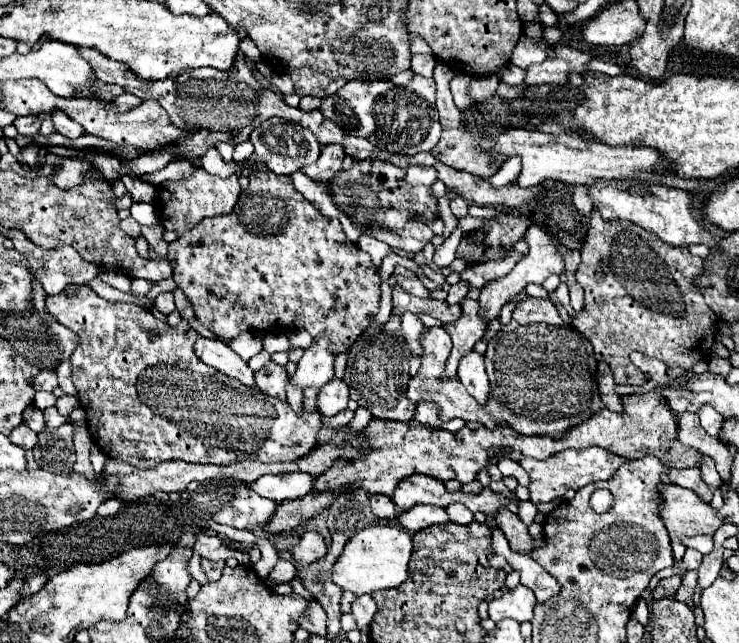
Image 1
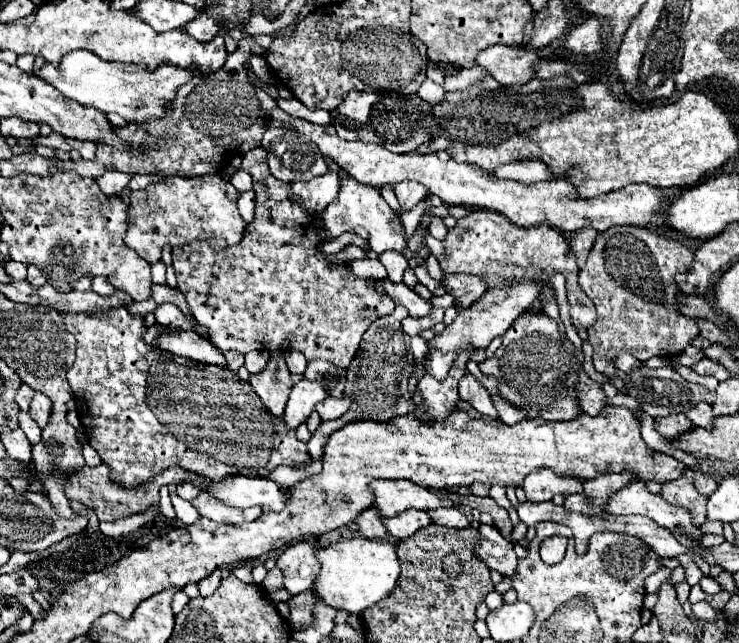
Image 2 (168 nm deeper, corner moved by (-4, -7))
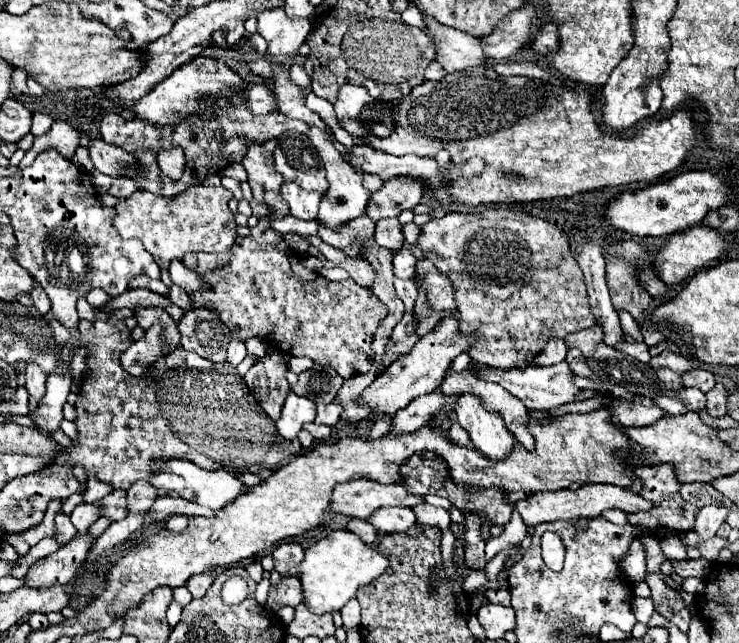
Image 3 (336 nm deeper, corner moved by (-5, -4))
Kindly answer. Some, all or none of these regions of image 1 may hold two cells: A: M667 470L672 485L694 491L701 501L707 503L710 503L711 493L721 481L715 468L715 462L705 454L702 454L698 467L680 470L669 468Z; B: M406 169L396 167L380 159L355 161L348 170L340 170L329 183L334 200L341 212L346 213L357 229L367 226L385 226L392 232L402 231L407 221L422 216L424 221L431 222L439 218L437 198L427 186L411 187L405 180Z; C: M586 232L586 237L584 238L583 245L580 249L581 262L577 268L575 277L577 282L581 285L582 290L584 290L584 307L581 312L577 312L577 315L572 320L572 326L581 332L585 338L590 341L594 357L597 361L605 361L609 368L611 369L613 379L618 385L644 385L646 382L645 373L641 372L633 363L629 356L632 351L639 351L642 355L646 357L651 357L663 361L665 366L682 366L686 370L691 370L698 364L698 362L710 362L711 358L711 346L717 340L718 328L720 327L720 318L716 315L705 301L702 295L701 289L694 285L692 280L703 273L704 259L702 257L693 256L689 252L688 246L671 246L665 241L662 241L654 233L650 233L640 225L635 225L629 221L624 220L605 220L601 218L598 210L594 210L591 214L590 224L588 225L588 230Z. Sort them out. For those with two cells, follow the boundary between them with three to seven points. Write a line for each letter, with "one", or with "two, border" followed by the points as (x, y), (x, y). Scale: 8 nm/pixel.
A: two, border (698, 467), (700, 478), (712, 489)
B: one
C: one

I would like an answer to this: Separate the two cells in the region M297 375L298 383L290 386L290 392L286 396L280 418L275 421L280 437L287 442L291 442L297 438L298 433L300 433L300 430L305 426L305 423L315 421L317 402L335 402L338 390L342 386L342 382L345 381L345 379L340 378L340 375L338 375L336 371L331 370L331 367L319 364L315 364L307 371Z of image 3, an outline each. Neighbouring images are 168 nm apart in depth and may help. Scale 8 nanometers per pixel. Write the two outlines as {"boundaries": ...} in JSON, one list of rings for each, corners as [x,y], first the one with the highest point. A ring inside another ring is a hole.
{"boundaries":[[[[315,364],[298,375],[298,383],[290,386],[290,392],[301,395],[314,402],[335,402],[338,390],[345,379],[340,378],[331,367]]],[[[292,392],[286,396],[280,418],[275,421],[280,437],[291,442],[297,438],[305,423],[311,423],[316,418],[317,402]]]]}

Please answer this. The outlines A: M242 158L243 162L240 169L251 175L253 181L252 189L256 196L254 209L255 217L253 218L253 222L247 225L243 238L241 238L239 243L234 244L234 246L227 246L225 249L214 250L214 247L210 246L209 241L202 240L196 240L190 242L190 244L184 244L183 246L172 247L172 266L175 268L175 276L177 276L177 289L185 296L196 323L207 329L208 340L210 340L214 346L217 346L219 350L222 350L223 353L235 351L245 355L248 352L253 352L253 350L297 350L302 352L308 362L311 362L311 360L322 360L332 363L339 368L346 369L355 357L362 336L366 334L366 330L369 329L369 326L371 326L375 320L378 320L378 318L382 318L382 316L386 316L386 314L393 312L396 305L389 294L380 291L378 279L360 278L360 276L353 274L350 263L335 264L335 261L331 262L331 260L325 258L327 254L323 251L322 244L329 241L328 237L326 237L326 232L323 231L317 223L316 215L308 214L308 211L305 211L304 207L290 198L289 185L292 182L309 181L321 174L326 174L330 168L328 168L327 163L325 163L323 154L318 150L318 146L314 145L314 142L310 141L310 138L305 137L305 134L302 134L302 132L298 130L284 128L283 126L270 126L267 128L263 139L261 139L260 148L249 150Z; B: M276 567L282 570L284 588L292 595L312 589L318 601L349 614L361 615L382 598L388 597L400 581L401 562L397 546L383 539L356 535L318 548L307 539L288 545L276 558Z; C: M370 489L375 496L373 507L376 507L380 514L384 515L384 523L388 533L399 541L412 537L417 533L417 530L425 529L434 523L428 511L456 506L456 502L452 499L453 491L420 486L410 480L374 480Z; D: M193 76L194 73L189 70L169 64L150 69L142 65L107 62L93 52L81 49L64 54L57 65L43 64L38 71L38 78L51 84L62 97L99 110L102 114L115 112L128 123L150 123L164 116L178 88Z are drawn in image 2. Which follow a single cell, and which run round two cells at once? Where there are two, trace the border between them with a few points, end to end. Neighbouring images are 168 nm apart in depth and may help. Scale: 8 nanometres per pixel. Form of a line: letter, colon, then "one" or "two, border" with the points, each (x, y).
A: two, border (260, 148), (265, 153), (265, 162), (269, 172), (274, 177), (285, 181), (288, 185)
B: two, border (320, 549), (316, 552), (319, 570), (314, 578), (313, 589)
C: two, border (427, 511), (410, 508), (384, 518)
D: one

